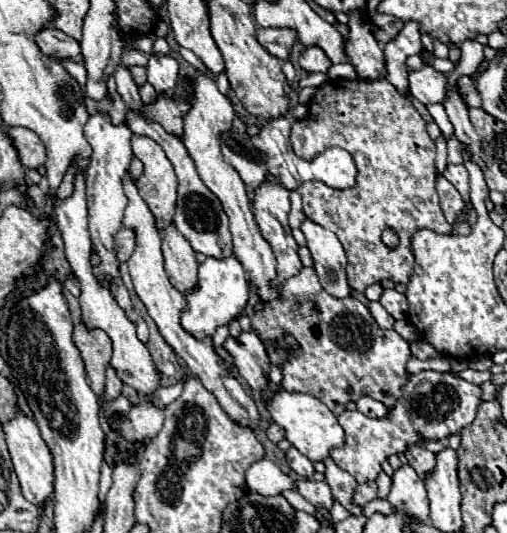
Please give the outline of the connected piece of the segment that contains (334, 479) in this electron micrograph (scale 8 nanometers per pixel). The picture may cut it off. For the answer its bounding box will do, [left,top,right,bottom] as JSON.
[323,456,363,516]

